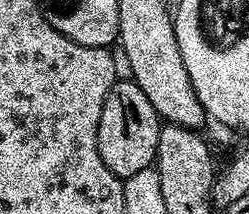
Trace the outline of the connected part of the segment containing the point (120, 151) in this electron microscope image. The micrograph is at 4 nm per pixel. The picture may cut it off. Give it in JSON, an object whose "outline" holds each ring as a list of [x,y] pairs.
{"outline":[[[131,78],[117,79],[112,85],[110,94],[106,94],[106,102],[102,106],[102,118],[98,118],[98,154],[102,154],[102,162],[110,166],[110,170],[118,177],[127,178],[138,174],[138,170],[146,170],[157,163],[159,132],[162,127],[160,116],[150,106],[150,98],[142,94],[136,81]]]}

